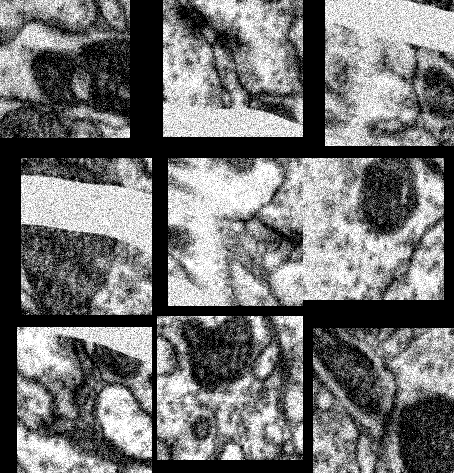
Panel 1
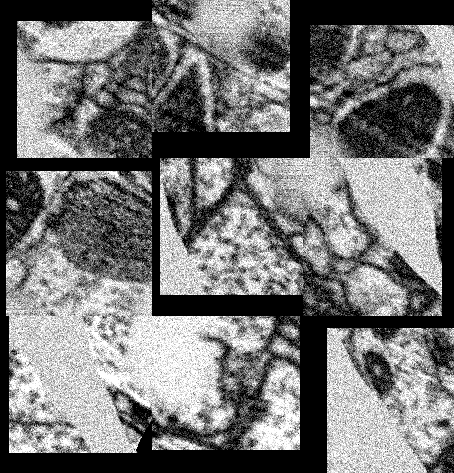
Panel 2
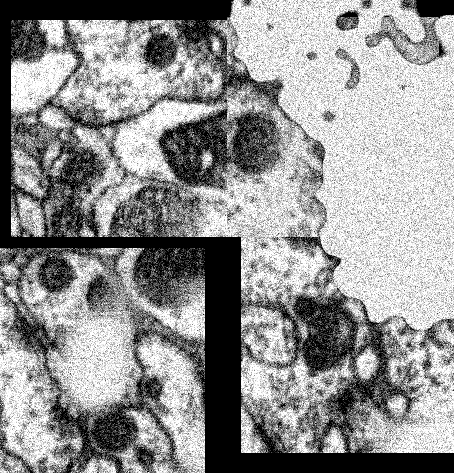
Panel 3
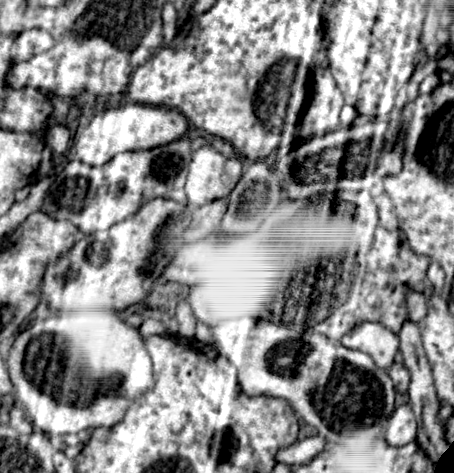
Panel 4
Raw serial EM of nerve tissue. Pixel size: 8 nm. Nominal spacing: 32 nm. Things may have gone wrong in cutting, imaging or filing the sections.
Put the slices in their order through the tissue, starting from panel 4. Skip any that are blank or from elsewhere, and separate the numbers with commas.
4, 1, 3, 2

